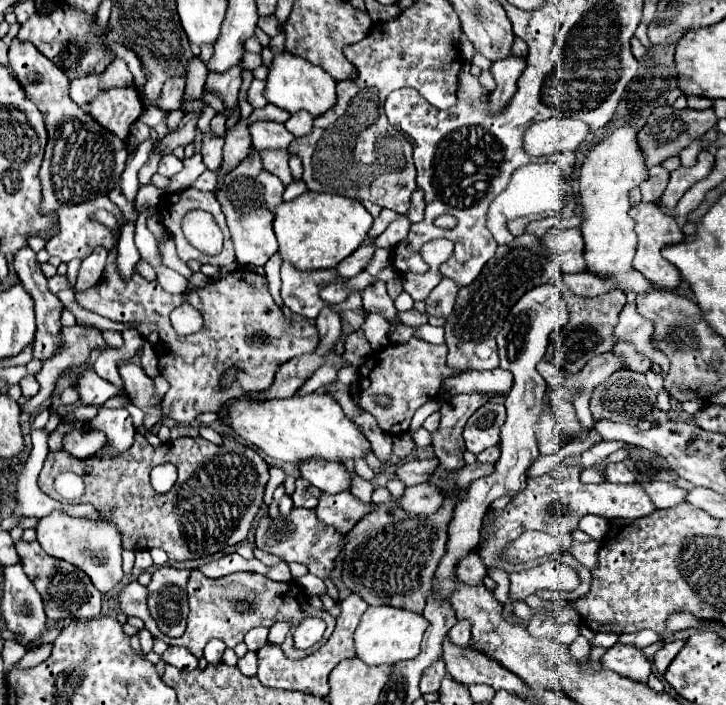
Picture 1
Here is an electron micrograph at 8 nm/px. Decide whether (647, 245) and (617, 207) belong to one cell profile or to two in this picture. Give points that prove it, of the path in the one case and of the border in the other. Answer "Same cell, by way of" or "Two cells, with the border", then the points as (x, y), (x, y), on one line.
Two cells, with the border (631, 206), (629, 214), (635, 221), (634, 231), (637, 235), (637, 247), (632, 265), (648, 281), (651, 281), (658, 287)

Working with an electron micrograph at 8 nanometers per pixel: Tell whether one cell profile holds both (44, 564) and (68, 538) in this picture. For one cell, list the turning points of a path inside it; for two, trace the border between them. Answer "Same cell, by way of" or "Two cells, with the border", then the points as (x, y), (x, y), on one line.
Two cells, with the border (37, 540), (48, 555), (72, 562), (77, 568), (82, 569), (92, 580), (94, 587), (101, 591), (102, 595)

